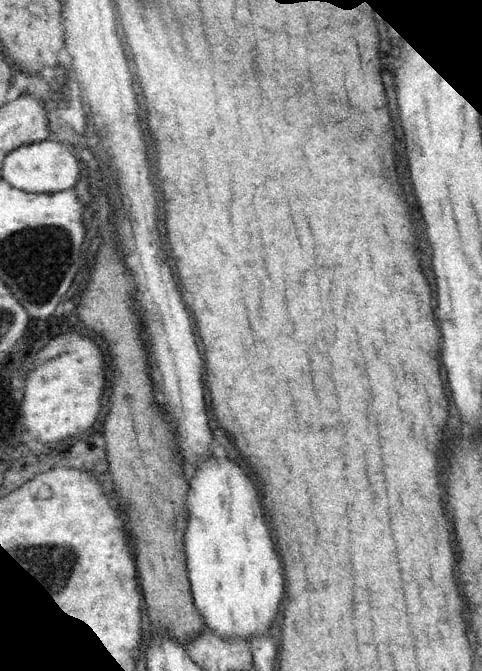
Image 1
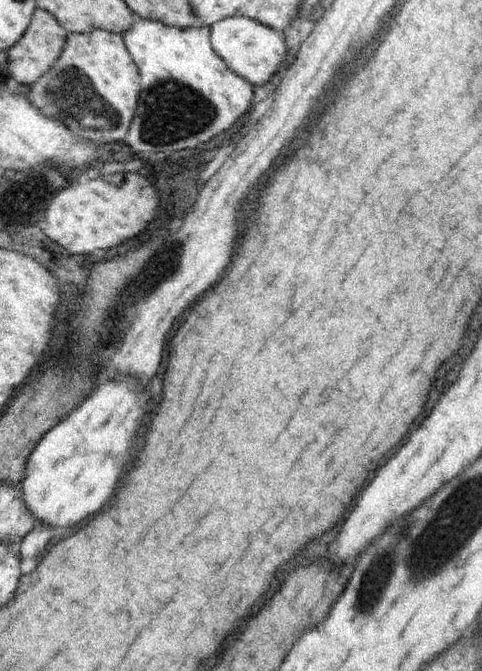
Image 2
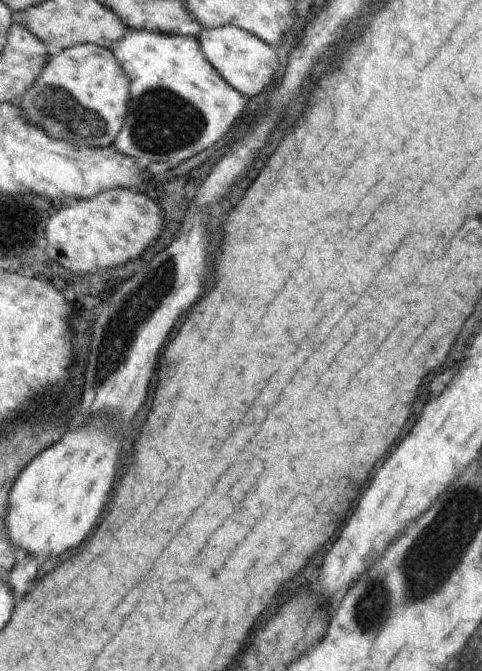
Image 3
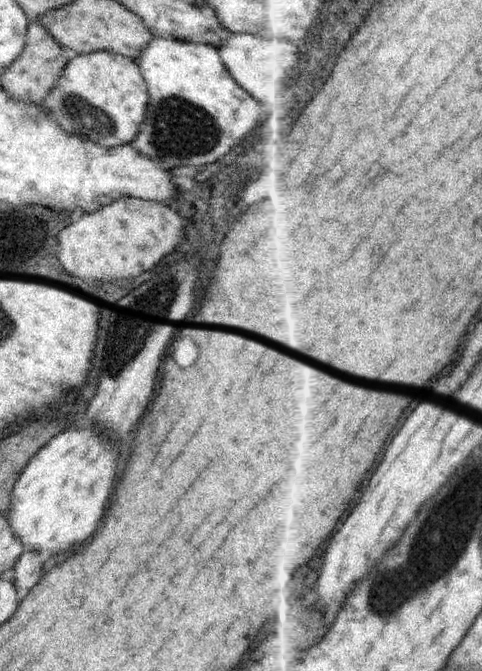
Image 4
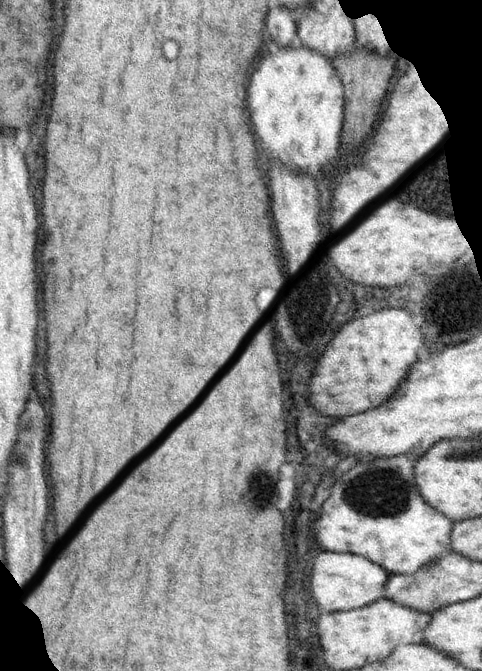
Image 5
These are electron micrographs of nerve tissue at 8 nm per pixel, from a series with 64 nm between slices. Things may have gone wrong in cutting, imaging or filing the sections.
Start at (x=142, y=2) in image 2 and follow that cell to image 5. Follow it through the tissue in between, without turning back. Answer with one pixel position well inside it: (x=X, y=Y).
(x=448, y=578)

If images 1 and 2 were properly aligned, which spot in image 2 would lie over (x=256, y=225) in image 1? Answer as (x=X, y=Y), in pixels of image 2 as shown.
(x=350, y=234)

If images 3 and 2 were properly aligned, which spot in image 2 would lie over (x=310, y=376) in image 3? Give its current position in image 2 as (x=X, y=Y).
(x=316, y=366)

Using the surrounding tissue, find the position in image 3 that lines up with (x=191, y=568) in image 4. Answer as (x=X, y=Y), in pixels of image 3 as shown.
(x=183, y=581)

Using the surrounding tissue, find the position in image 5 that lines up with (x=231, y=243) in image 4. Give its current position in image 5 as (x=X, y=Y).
(x=278, y=419)

